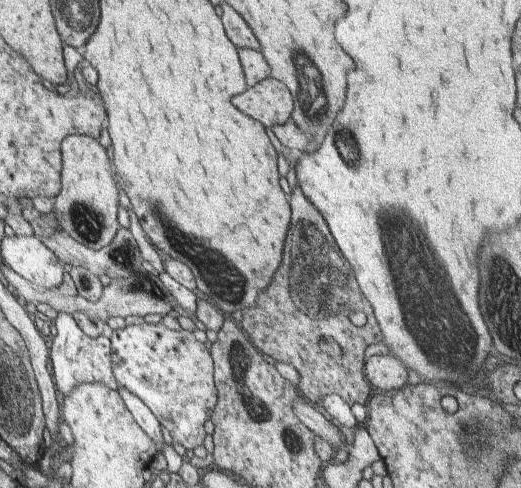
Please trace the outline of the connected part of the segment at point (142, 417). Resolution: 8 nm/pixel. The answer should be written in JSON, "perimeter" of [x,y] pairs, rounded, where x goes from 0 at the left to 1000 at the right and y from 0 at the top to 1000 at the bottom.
{"perimeter":[[[226,789],[225,803],[232,809],[240,832],[255,850],[261,867],[298,904],[305,926],[309,926],[315,904],[309,889],[307,865],[298,857],[288,836],[274,822],[248,803],[238,791]]]}

